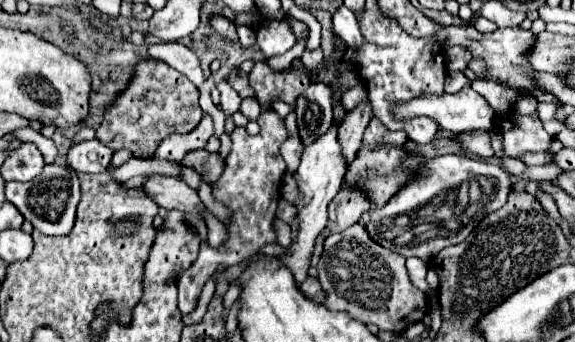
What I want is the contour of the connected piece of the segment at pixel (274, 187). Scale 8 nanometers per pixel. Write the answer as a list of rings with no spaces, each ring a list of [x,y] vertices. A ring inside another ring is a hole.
[[[273,109],[261,111],[259,127],[261,127],[261,131],[255,137],[247,135],[247,131],[241,127],[237,127],[231,135],[233,147],[225,161],[225,171],[213,187],[213,197],[219,199],[223,205],[227,205],[233,213],[233,221],[227,223],[229,241],[219,249],[209,247],[207,241],[201,243],[197,261],[187,271],[179,273],[177,303],[179,303],[179,311],[183,315],[191,313],[195,309],[195,301],[197,301],[205,281],[217,271],[219,265],[237,265],[243,259],[253,257],[257,253],[257,249],[261,249],[263,245],[275,243],[273,219],[275,219],[277,203],[281,199],[281,191],[279,191],[281,179],[285,175],[285,161],[279,155],[279,147],[289,137],[289,133],[283,125],[283,119]]]

